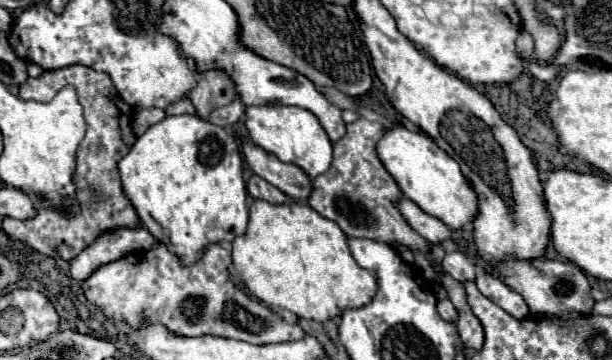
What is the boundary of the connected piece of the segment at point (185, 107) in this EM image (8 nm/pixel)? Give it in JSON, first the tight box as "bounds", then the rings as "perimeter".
{"bounds":[165,100,193,114],"perimeter":[[[181,100],[181,102],[165,108],[165,112],[167,114],[193,114],[193,104],[189,100]]]}

